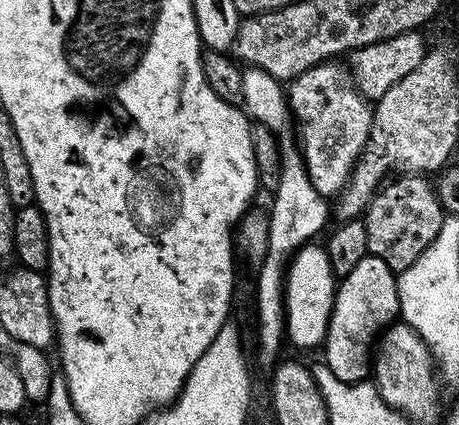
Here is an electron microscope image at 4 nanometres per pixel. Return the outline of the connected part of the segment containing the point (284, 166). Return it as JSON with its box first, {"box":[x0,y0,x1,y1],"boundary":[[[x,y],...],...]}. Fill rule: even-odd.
{"box":[241,67,328,367],"boundary":[[[250,67],[243,69],[241,84],[245,90],[242,108],[252,122],[268,125],[281,142],[279,146],[279,185],[267,213],[267,253],[257,267],[255,277],[255,341],[259,344],[259,361],[268,367],[276,364],[279,352],[285,346],[287,335],[287,308],[283,302],[283,287],[287,284],[287,266],[295,252],[314,242],[319,232],[328,228],[328,198],[321,196],[307,174],[303,154],[293,132],[293,118],[289,93],[269,71]]]}

